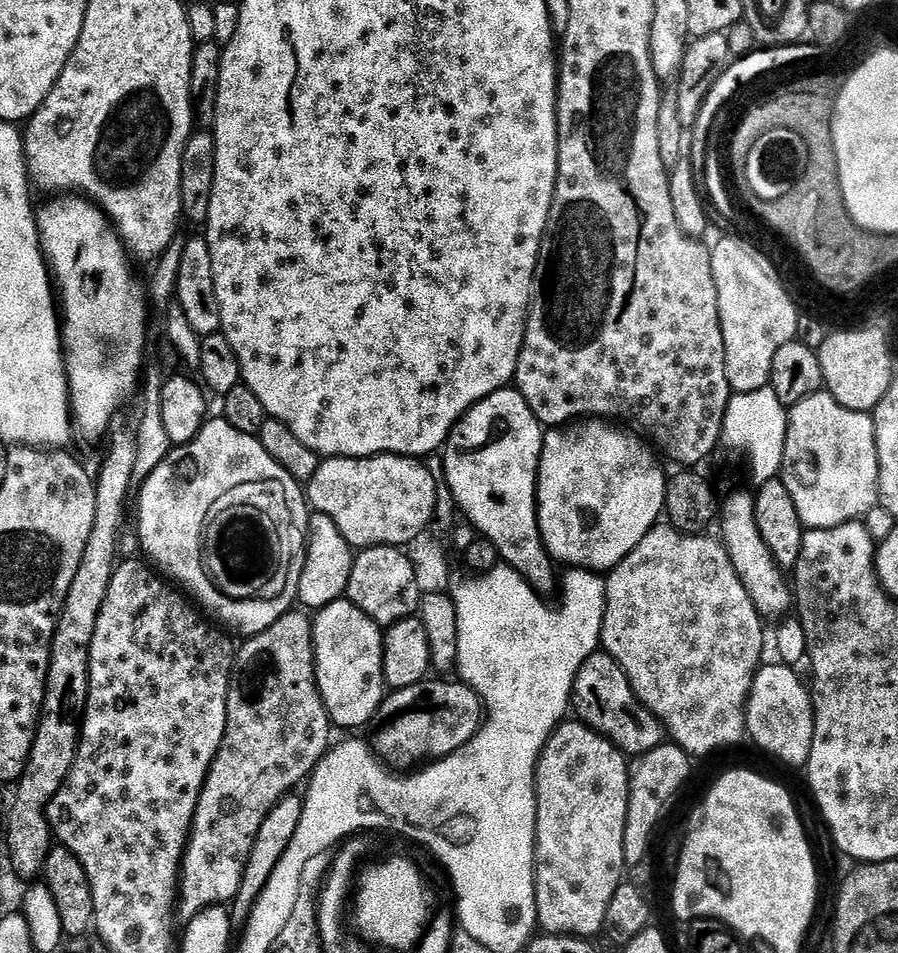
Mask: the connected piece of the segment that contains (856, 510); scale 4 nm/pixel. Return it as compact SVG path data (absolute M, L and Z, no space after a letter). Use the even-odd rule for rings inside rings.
M826 390L813 392L787 409L788 431L786 455L783 467L786 469L787 486L796 512L805 529L836 528L840 524L859 521L860 515L874 504L874 493L880 473L876 457L876 431L871 415L855 412L842 406Z

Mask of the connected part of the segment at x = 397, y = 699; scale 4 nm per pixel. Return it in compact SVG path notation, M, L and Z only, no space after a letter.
M448 678L432 679L389 691L389 696L379 701L380 729L370 740L370 747L385 765L419 765L449 756L463 744L470 743L484 723L486 709L471 683L451 684Z

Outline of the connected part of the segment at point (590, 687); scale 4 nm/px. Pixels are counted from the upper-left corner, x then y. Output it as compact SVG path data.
M603 650L593 652L576 672L572 680L570 708L580 723L601 732L625 757L639 758L665 743L664 725L634 694L626 674L616 665L616 659Z

